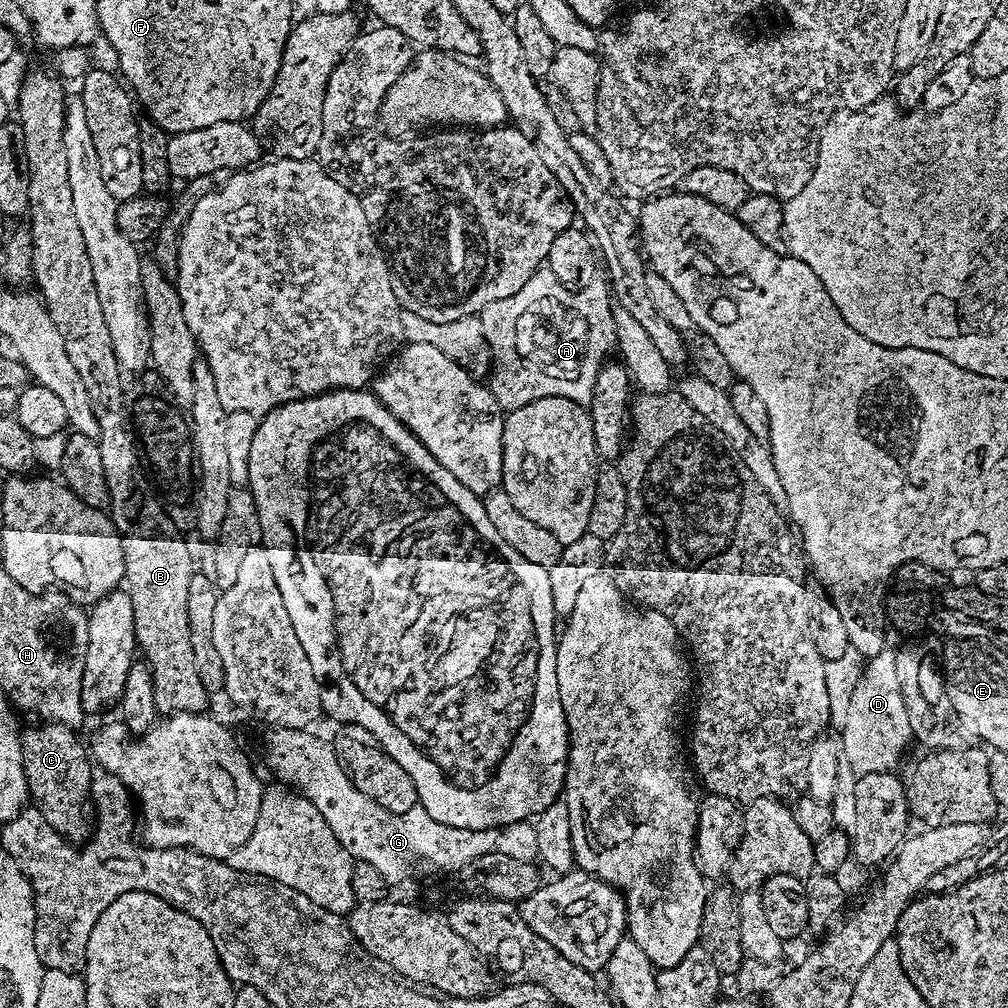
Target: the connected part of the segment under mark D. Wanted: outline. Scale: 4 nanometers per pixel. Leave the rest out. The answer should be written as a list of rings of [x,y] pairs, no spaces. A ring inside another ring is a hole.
[[[883,650],[863,665],[860,680],[850,693],[846,724],[842,729],[842,753],[857,774],[887,772],[895,769],[896,759],[913,739],[906,706],[902,706],[902,690],[898,690],[898,674],[894,671],[896,656]]]

